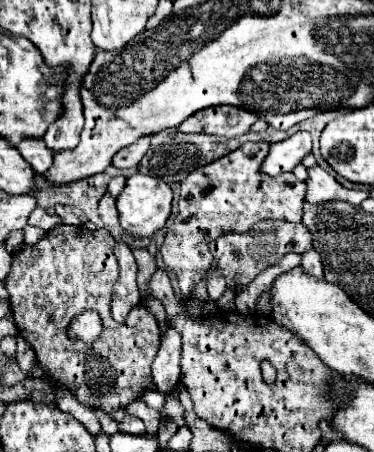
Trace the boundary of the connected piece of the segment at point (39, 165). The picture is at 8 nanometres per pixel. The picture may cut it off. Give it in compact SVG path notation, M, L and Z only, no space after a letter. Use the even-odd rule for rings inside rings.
M22 140L18 152L38 174L44 174L52 166L52 152L48 152L44 140Z

